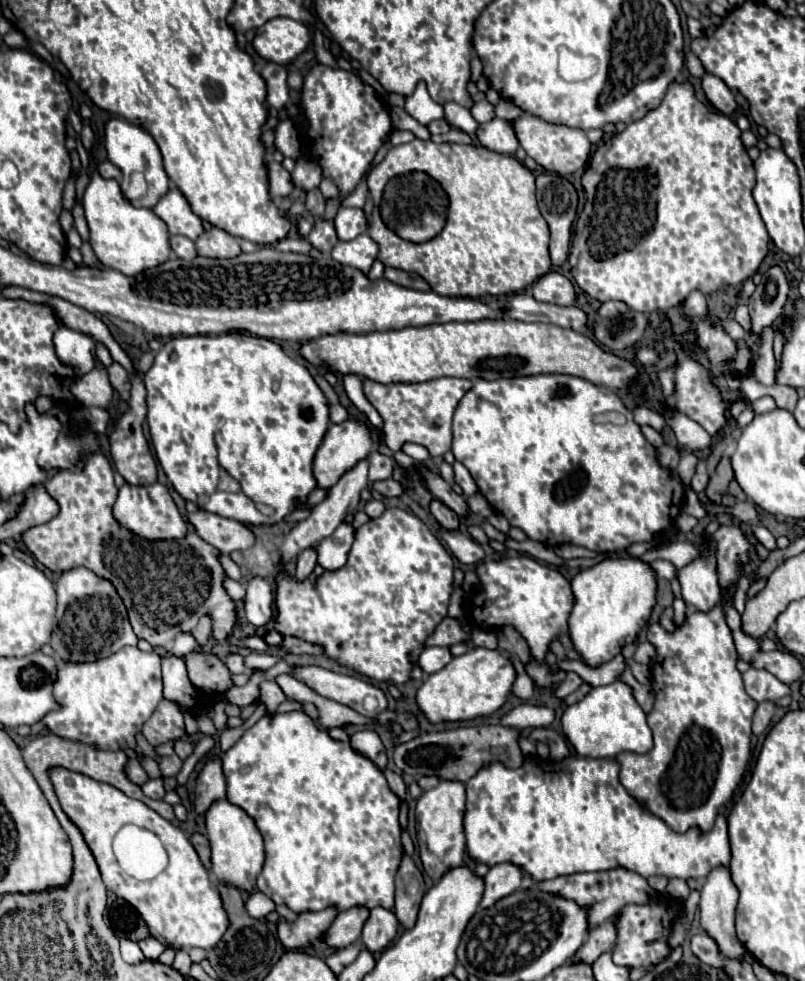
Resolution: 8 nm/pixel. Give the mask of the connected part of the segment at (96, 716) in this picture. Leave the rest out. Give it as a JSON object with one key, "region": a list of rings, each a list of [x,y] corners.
{"region":[[[123,647],[121,651],[113,653],[111,657],[99,659],[95,663],[59,661],[59,679],[55,683],[53,695],[61,703],[61,709],[47,713],[45,719],[41,721],[41,725],[59,737],[93,743],[99,749],[117,751],[117,749],[125,749],[125,747],[135,747],[133,735],[141,731],[141,725],[151,717],[151,713],[159,705],[159,701],[163,699],[161,687],[163,687],[161,685],[161,657],[157,653],[143,653],[137,647]]]}

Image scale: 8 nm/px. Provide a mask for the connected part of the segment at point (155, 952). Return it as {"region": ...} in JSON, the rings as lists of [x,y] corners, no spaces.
{"region":[[[153,937],[139,941],[139,947],[141,947],[141,951],[143,951],[143,955],[145,955],[147,959],[159,959],[159,955],[161,955],[165,949],[171,949],[169,943],[157,941],[157,939],[153,939]]]}

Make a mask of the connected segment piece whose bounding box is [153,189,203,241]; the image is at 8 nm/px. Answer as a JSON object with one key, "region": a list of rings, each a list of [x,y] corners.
{"region":[[[169,189],[153,207],[153,213],[167,223],[171,235],[185,235],[195,241],[203,233],[201,219],[191,211],[179,189]]]}

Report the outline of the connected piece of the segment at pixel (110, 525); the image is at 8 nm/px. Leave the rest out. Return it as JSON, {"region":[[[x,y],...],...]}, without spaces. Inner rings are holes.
{"region":[[[93,451],[93,453],[83,453],[81,463],[83,463],[81,471],[73,471],[73,469],[57,471],[45,483],[45,491],[57,501],[59,513],[51,521],[43,525],[35,525],[21,533],[19,543],[25,545],[27,553],[31,553],[37,563],[51,569],[53,573],[65,573],[75,567],[87,567],[97,577],[109,579],[127,607],[135,635],[139,639],[149,641],[153,649],[167,649],[179,633],[195,631],[199,619],[205,615],[211,617],[211,635],[215,641],[221,643],[227,637],[231,637],[237,627],[237,609],[235,609],[235,601],[227,595],[223,587],[227,573],[221,565],[221,551],[205,543],[193,531],[189,531],[181,539],[165,539],[165,541],[147,541],[135,535],[113,517],[117,487],[113,483],[113,469],[109,459],[101,451]]]}

